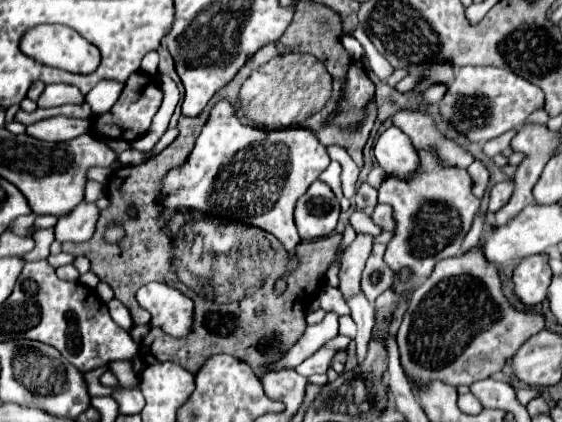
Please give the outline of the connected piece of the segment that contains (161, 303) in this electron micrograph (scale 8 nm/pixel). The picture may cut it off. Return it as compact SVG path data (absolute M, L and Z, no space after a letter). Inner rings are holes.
M161 282L145 284L137 290L137 302L151 314L151 326L159 326L175 338L191 331L193 302L175 288Z

